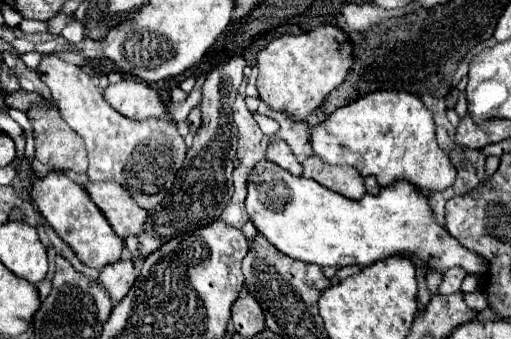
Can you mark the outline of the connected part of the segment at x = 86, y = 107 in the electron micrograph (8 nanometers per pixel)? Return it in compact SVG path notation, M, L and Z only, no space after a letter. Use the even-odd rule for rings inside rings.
M52 54L42 56L38 76L50 88L62 120L84 140L90 162L88 178L114 180L122 184L146 210L158 206L172 186L176 172L180 170L186 156L186 144L176 126L154 118L144 122L124 118L104 100L102 90L94 86L82 68L72 66Z

